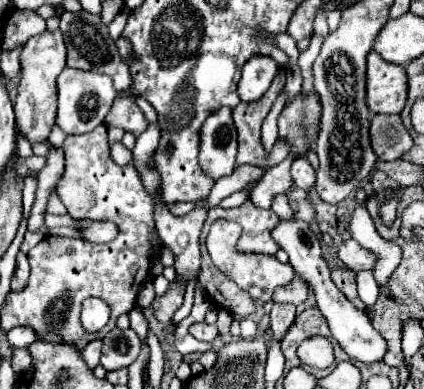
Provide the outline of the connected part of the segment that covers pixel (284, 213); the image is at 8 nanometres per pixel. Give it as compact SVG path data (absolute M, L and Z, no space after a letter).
M279 196L275 202L273 202L273 212L281 218L281 220L295 220L295 216L293 216L293 210L289 208L289 202L287 202L287 198L285 196Z

